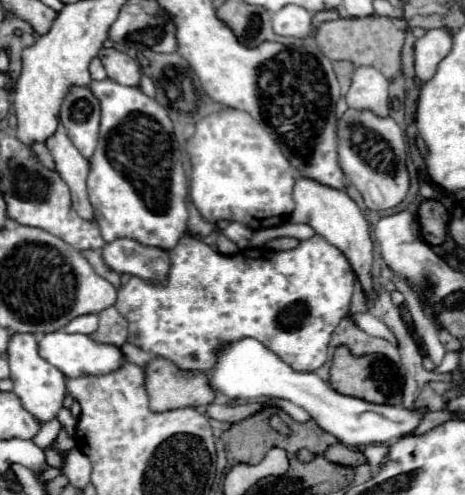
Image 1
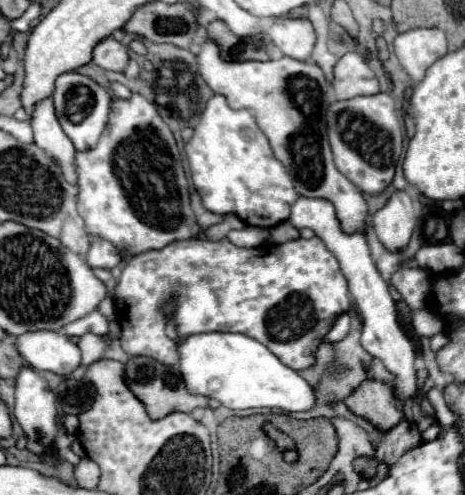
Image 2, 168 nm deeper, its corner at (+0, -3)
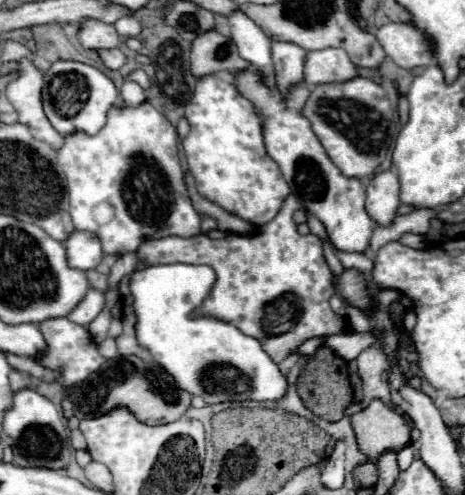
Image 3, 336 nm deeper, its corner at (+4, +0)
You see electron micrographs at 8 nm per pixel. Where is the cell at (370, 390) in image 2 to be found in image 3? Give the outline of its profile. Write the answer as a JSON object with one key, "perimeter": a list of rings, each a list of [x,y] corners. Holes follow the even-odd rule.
{"perimeter":[[[371,400],[371,404],[351,416],[351,426],[355,430],[359,448],[373,460],[385,450],[399,452],[411,442],[411,428],[407,426],[403,414],[381,400]]]}

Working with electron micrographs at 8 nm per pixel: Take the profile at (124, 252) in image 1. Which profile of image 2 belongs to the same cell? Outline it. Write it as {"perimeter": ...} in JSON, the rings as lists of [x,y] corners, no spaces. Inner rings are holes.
{"perimeter":[[[99,237],[91,241],[89,251],[85,255],[87,265],[89,267],[103,267],[103,269],[111,269],[121,261],[121,255],[117,253],[115,245],[109,241],[101,241]]]}

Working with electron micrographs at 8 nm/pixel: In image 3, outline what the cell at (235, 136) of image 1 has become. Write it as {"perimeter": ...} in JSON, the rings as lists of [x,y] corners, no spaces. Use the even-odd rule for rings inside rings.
{"perimeter":[[[205,76],[195,86],[185,118],[191,130],[183,138],[183,150],[199,194],[253,226],[271,222],[291,190],[279,166],[265,152],[261,118],[255,106],[247,98],[241,98],[229,80]]]}

